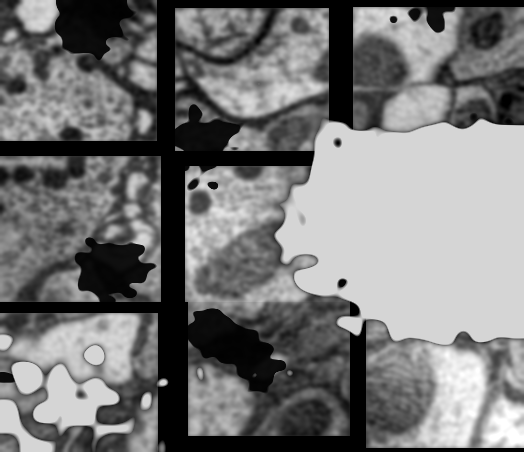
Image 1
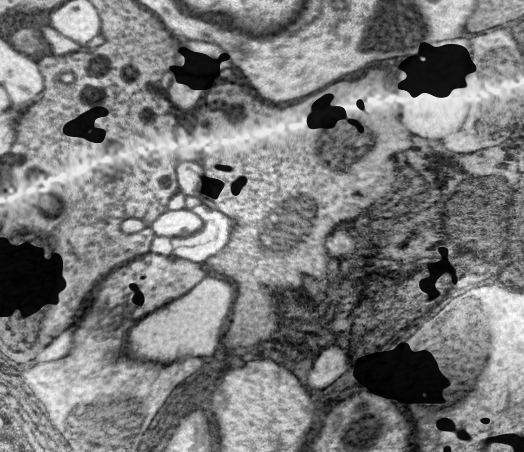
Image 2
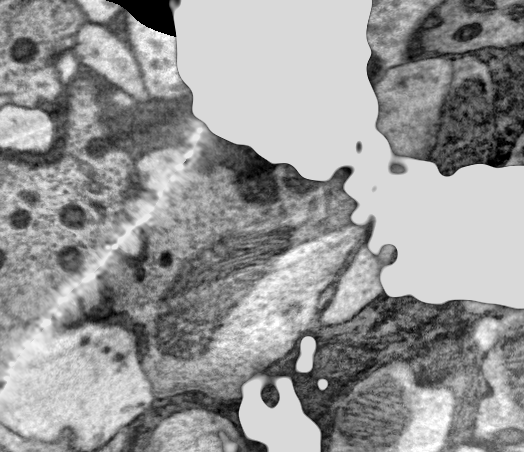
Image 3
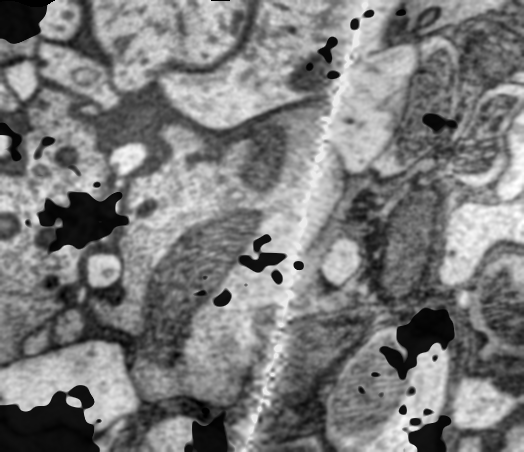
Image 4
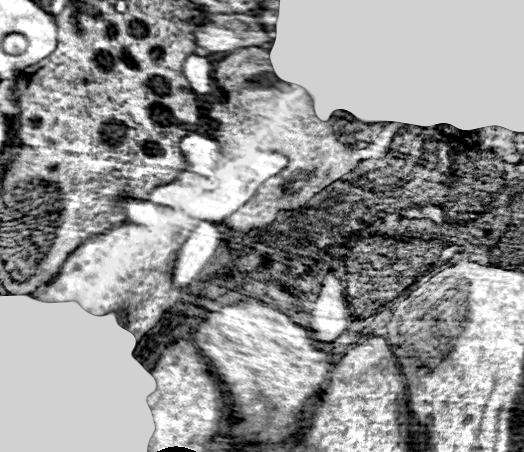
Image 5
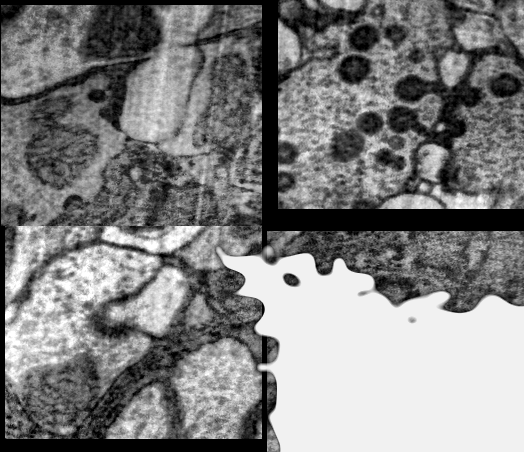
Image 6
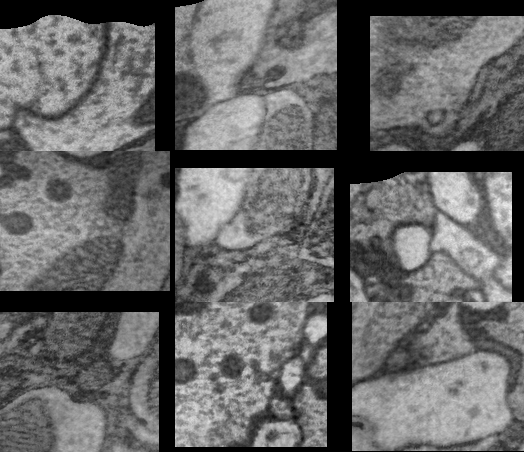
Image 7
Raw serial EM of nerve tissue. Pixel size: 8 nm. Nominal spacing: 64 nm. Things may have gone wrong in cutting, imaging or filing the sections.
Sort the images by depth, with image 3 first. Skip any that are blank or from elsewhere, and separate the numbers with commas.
3, 4, 7, 1, 2, 6, 5

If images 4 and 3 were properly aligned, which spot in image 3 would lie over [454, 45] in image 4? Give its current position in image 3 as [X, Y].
[489, 65]

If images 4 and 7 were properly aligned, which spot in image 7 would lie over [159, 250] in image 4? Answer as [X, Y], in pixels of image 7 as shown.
[36, 263]

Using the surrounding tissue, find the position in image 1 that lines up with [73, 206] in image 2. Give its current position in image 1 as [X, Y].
[12, 208]

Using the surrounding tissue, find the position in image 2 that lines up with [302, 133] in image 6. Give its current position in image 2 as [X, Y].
[50, 161]

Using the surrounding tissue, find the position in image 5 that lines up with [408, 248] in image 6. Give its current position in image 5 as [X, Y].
[437, 217]

